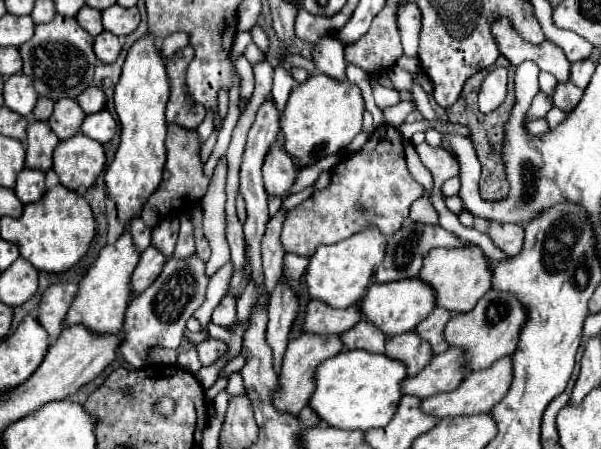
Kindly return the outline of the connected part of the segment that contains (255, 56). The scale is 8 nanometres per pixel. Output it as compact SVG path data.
M253 42L246 47L244 55L252 65L265 59L264 53Z

